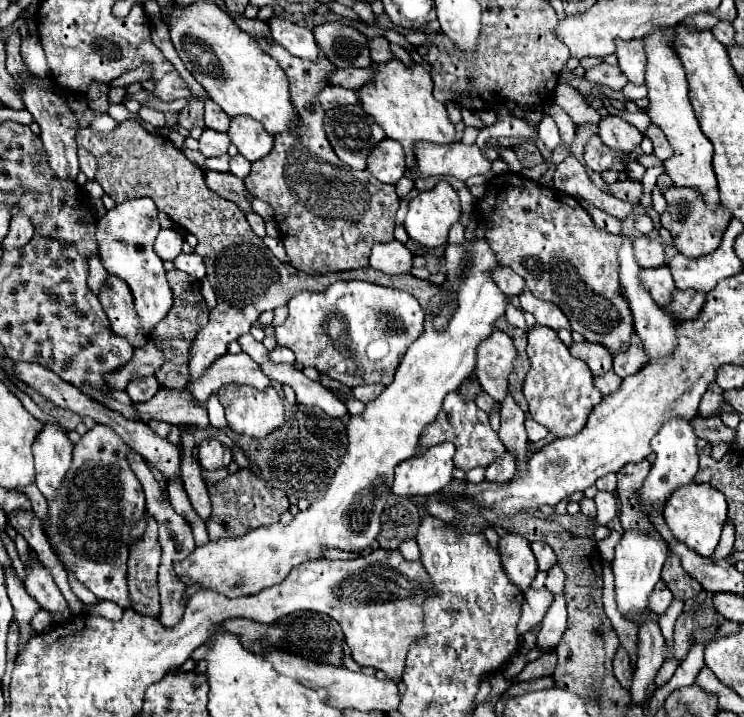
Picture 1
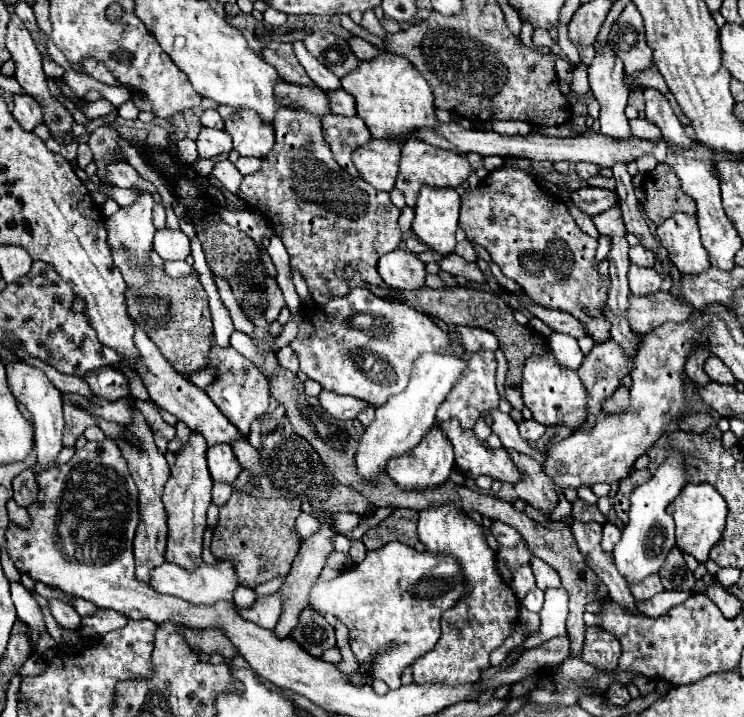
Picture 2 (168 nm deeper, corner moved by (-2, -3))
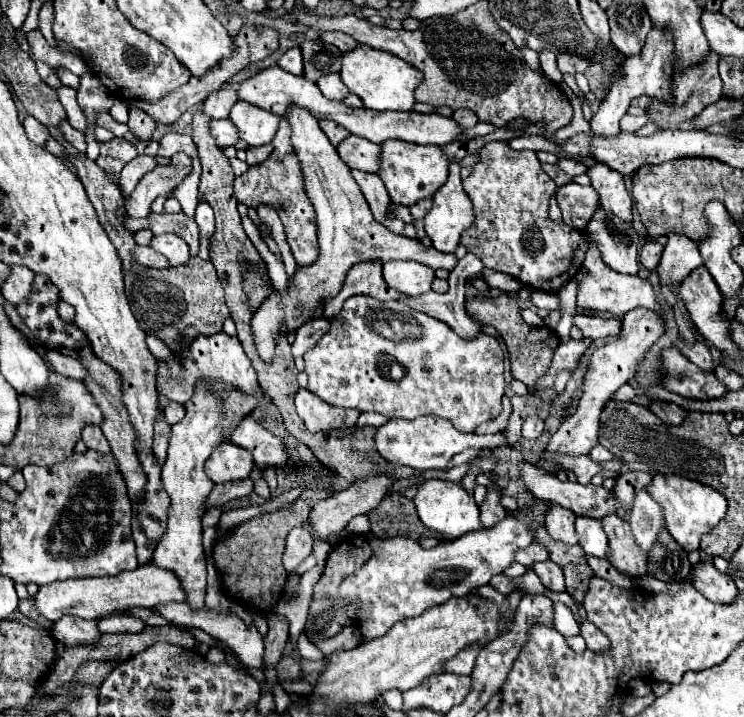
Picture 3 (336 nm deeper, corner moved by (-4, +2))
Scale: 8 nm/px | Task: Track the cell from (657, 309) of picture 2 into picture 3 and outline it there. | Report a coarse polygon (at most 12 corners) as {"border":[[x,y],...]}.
{"border":[[588,247],[578,307],[624,317],[662,315],[650,281],[612,271]]}

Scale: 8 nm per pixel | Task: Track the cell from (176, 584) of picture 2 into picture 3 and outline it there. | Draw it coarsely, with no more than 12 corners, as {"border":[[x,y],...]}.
{"border":[[154,563],[114,577],[64,579],[32,599],[54,623],[184,601]]}

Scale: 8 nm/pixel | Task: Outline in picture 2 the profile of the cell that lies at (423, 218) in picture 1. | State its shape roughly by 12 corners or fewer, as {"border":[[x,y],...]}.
{"border":[[422,186],[414,234],[440,254],[454,252],[460,196]]}

